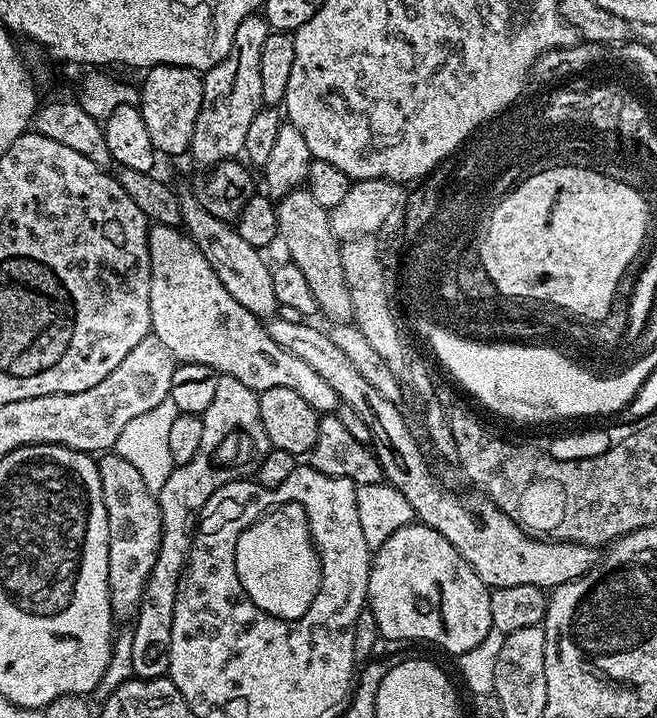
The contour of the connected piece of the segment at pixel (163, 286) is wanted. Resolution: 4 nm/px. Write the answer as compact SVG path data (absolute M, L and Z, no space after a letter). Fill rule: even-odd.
M152 224L148 230L148 253L150 254L150 318L152 319L151 335L160 340L166 350L181 364L201 364L210 366L218 374L238 378L245 386L263 390L270 386L290 386L297 394L302 394L310 406L321 414L332 414L337 411L338 397L334 386L325 382L309 364L302 362L294 354L282 350L274 338L270 338L267 327L245 306L240 306L233 295L222 286L217 274L211 269L202 251L179 227L171 228L165 224Z

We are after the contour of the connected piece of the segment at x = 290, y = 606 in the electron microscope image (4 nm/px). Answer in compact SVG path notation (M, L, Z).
M291 502L277 504L267 509L259 518L253 519L247 526L241 527L234 550L234 566L250 602L254 602L258 610L268 616L276 616L279 620L296 620L306 614L306 610L310 610L310 602L314 602L320 589L322 569L304 507Z

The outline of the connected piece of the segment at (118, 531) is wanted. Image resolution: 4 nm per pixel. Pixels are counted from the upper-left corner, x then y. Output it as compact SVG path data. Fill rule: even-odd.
M104 454L98 460L100 477L102 478L102 502L106 502L108 515L108 589L112 603L112 615L131 621L140 609L142 594L148 585L150 570L154 570L154 562L158 558L160 539L162 538L162 518L160 517L160 501L157 493L152 492L142 482L142 474L126 462L126 458L115 454Z

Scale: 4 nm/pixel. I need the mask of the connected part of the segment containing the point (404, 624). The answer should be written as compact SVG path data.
M413 522L402 526L402 530L394 530L380 548L375 549L372 557L372 569L368 579L367 607L372 609L374 618L378 622L381 637L387 640L429 640L448 652L453 652L453 657L460 657L464 652L473 650L487 636L492 626L490 618L490 598L492 593L488 585L474 574L474 570L430 526Z

